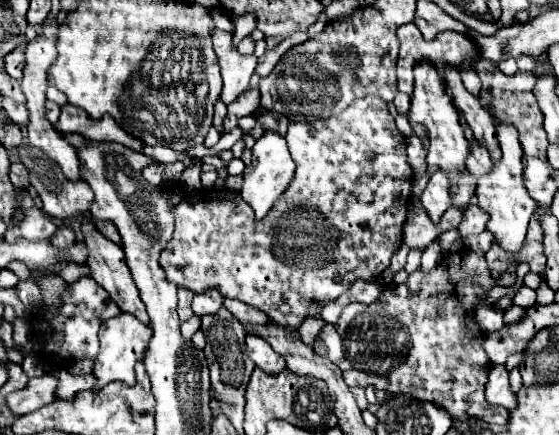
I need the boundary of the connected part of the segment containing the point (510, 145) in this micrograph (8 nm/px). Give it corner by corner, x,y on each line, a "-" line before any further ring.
494,118
494,126
496,126
496,136
498,136
498,144
502,150
502,158
492,166
488,176
478,180
476,196
478,196
478,204
490,214
490,222
486,228
494,234
494,240
498,244
502,244
502,248
506,248
508,252
518,252
524,242
530,216
536,212
538,204
530,198
530,194
524,186
522,146
520,146
516,128
508,122
500,122
498,118

